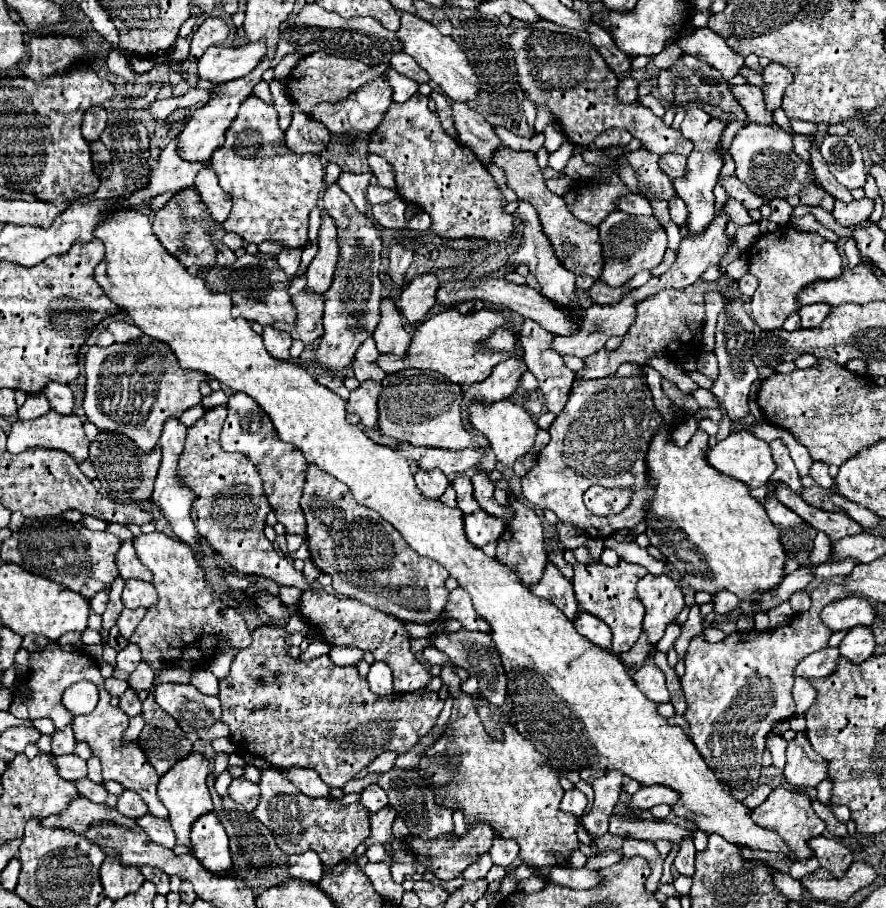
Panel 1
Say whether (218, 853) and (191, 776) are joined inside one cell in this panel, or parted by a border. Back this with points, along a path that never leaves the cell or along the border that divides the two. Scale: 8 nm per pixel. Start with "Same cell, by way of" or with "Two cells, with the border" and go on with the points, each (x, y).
Two cells, with the border (191, 848), (191, 826), (195, 823), (196, 819), (199, 819), (199, 816), (202, 816), (204, 813), (214, 811)

